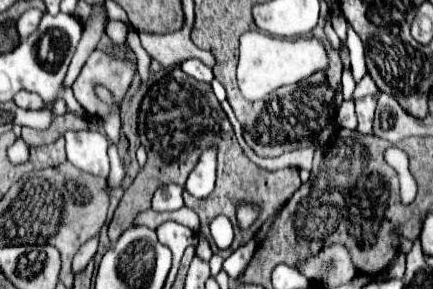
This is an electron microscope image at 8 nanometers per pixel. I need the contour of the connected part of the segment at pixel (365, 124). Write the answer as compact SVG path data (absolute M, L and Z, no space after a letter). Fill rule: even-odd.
M375 95L363 97L363 99L355 99L355 109L357 109L357 119L359 119L359 133L367 135L371 133L371 123L373 123L373 113L377 107L377 99Z

